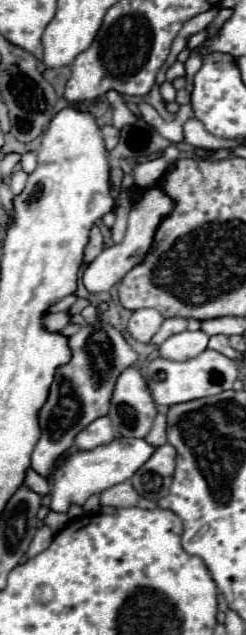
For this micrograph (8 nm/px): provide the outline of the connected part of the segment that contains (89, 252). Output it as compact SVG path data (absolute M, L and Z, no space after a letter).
M94 226L90 230L90 236L88 238L90 240L88 240L86 248L84 248L84 260L82 260L82 264L90 264L102 252L102 234L100 234L98 226Z

